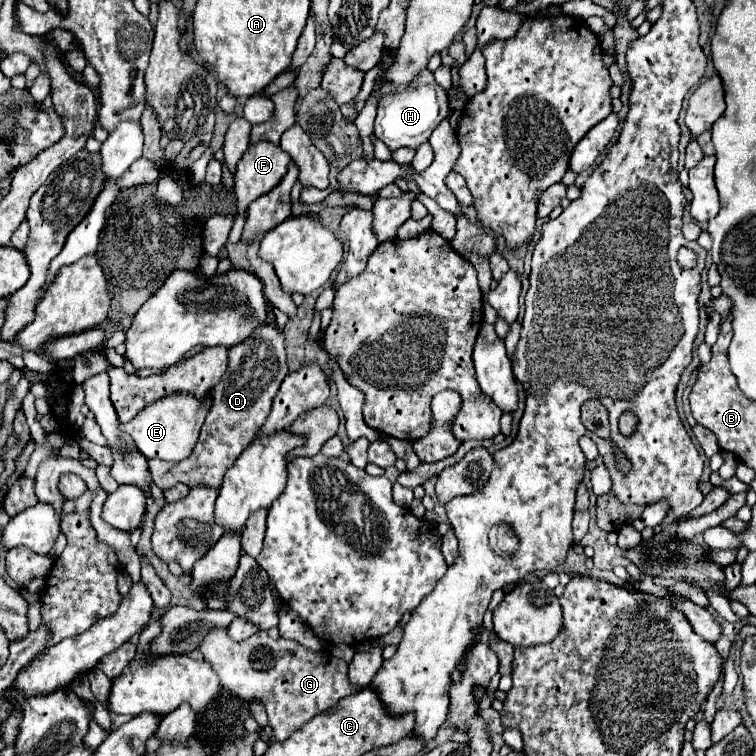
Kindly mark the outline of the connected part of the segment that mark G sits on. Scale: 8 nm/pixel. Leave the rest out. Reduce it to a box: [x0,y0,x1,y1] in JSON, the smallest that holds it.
[199,628,361,742]

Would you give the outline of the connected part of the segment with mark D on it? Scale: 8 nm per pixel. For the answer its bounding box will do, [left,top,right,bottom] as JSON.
[149,322,289,490]

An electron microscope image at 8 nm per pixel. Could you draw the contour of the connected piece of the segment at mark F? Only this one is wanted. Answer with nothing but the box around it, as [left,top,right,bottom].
[234,142,291,210]

